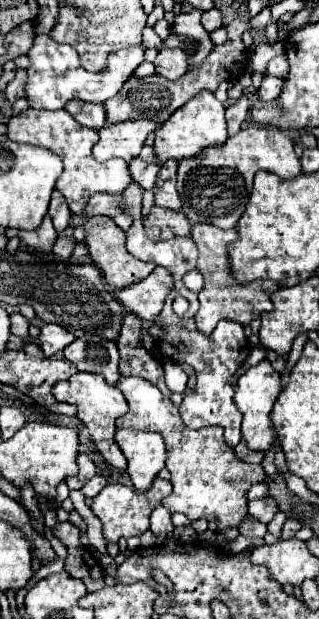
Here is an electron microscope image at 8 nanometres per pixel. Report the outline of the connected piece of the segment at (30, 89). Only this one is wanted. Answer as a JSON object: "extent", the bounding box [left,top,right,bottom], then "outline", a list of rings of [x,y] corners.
{"extent":[27,35,145,109],"outline":[[[49,35],[35,37],[33,49],[27,53],[31,59],[29,65],[29,83],[27,83],[27,101],[33,109],[63,109],[63,105],[69,99],[81,99],[87,103],[105,103],[109,97],[117,95],[117,91],[123,87],[125,79],[131,77],[131,73],[145,61],[145,47],[143,45],[131,45],[123,47],[119,51],[113,51],[109,57],[109,63],[103,71],[91,73],[81,67],[79,55],[71,45],[55,43]]]}

